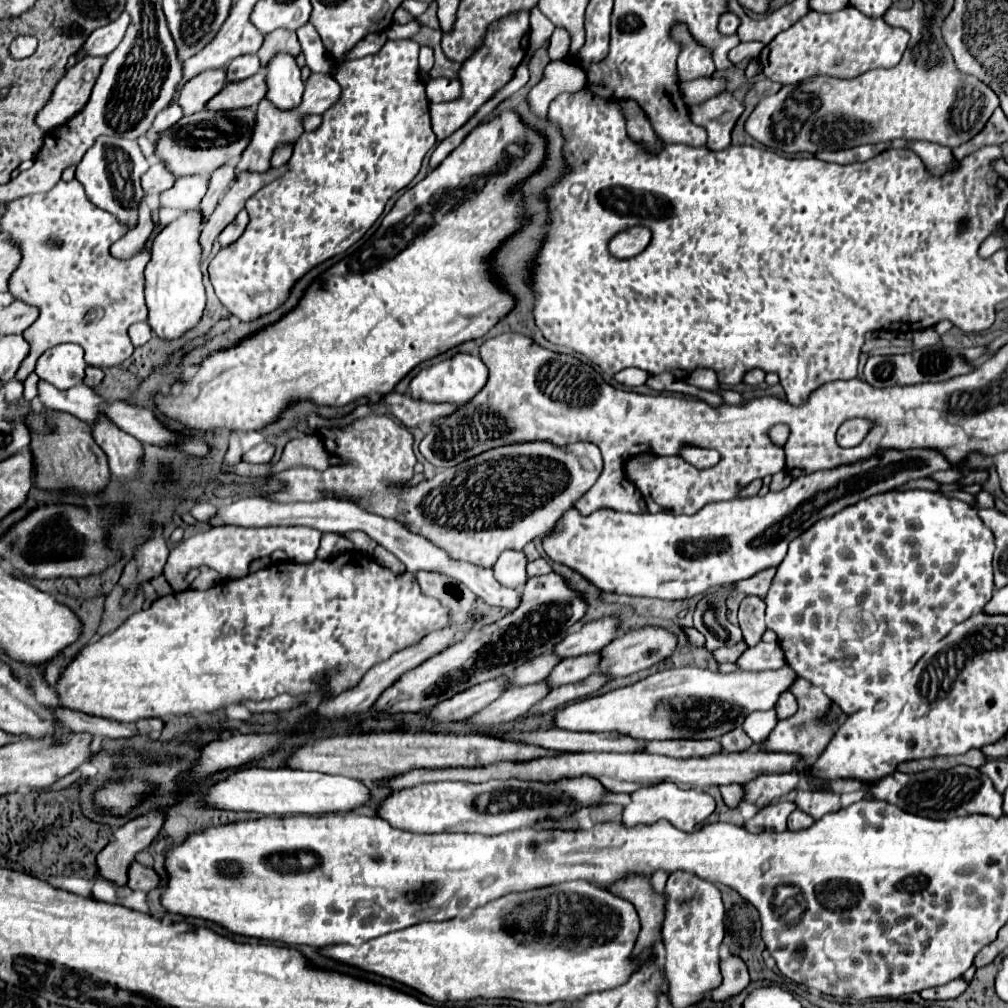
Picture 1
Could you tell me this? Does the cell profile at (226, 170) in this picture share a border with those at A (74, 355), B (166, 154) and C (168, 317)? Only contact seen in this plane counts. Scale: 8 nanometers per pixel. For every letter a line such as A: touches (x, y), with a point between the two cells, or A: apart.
A: apart
B: touches (220, 166)
C: touches (202, 212)

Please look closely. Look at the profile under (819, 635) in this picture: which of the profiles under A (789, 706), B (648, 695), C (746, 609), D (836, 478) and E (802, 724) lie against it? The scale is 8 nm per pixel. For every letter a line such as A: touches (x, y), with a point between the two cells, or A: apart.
A: apart
B: touches (792, 669)
C: touches (763, 614)
D: touches (833, 515)
E: touches (824, 693)

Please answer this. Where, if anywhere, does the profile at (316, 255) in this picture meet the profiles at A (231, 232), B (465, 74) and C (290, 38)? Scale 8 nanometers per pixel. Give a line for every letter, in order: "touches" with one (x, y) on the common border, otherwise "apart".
A: touches (244, 228)
B: touches (431, 123)
C: apart

